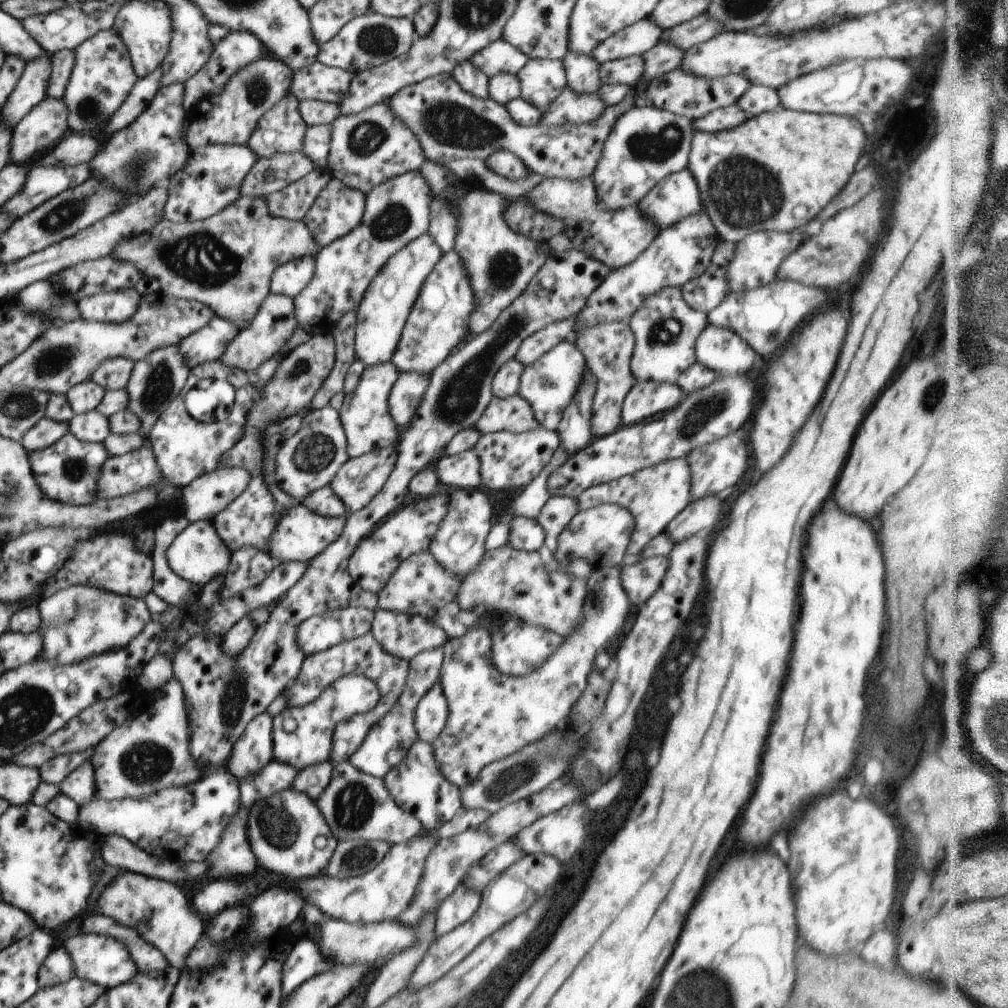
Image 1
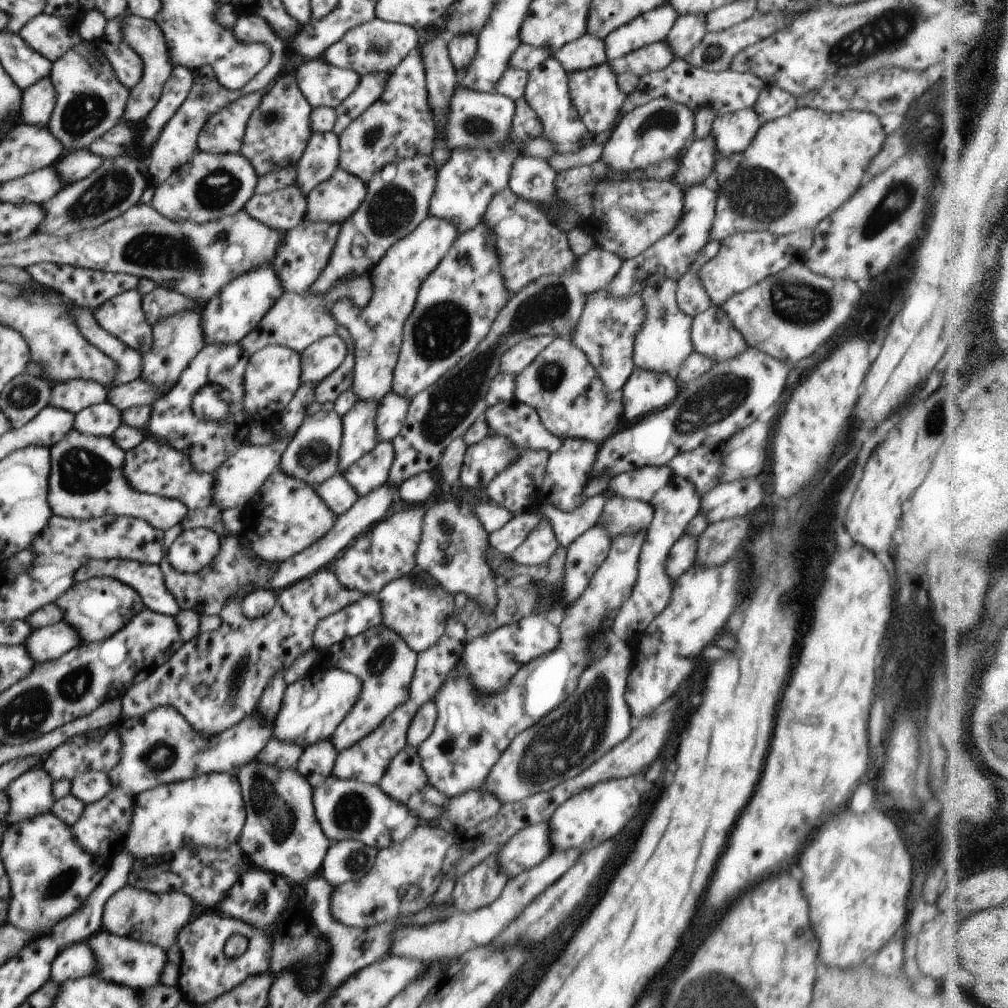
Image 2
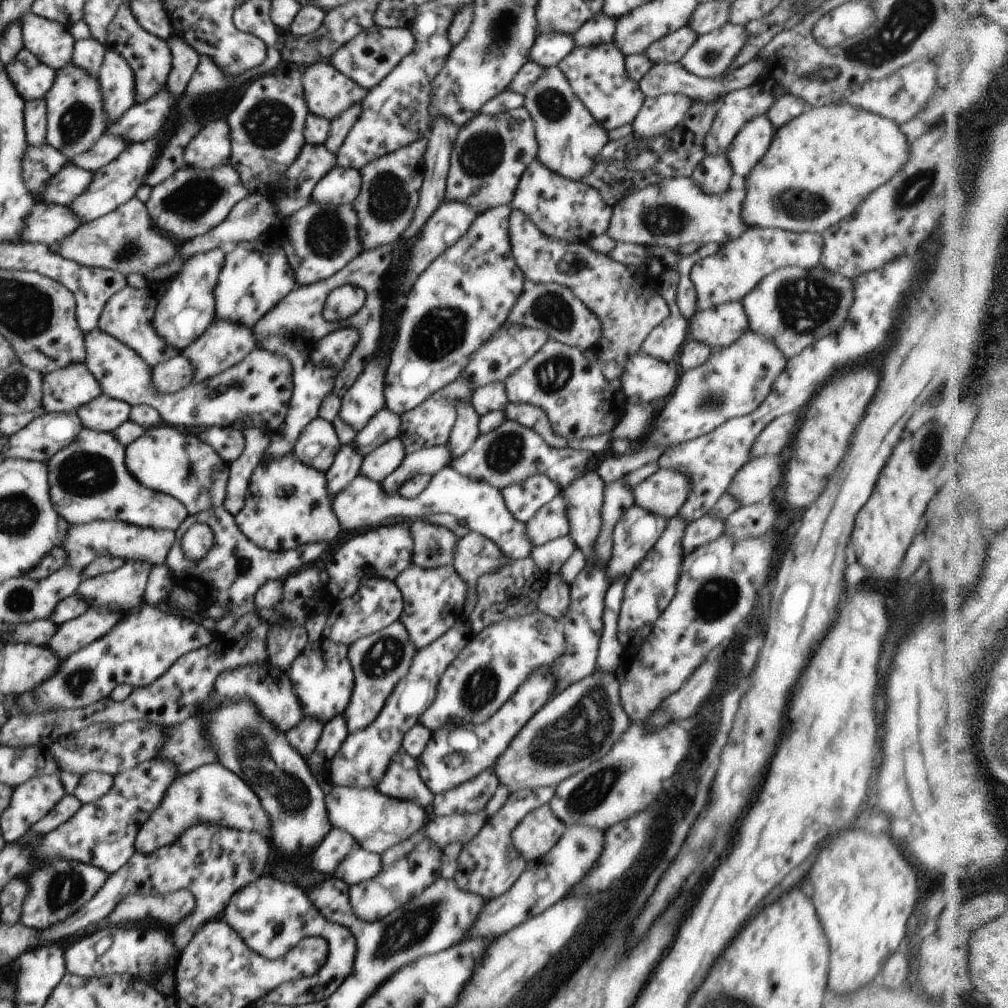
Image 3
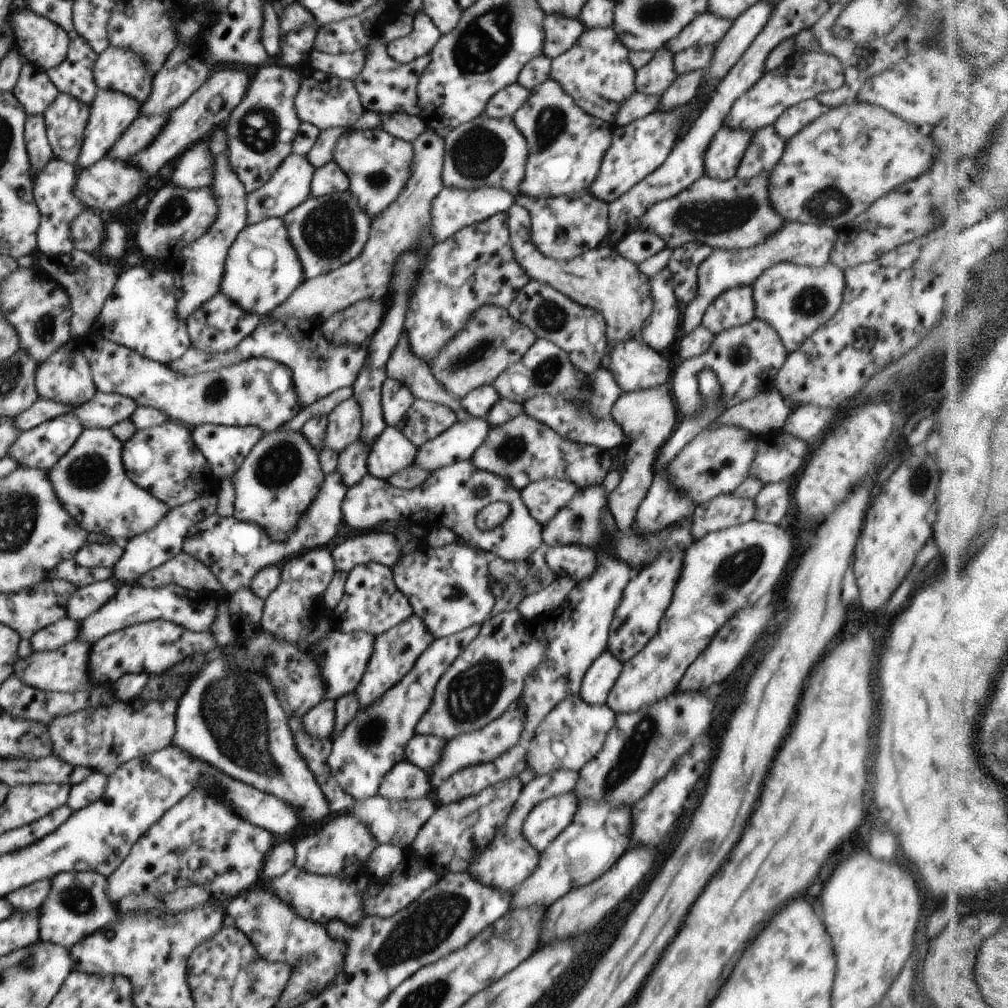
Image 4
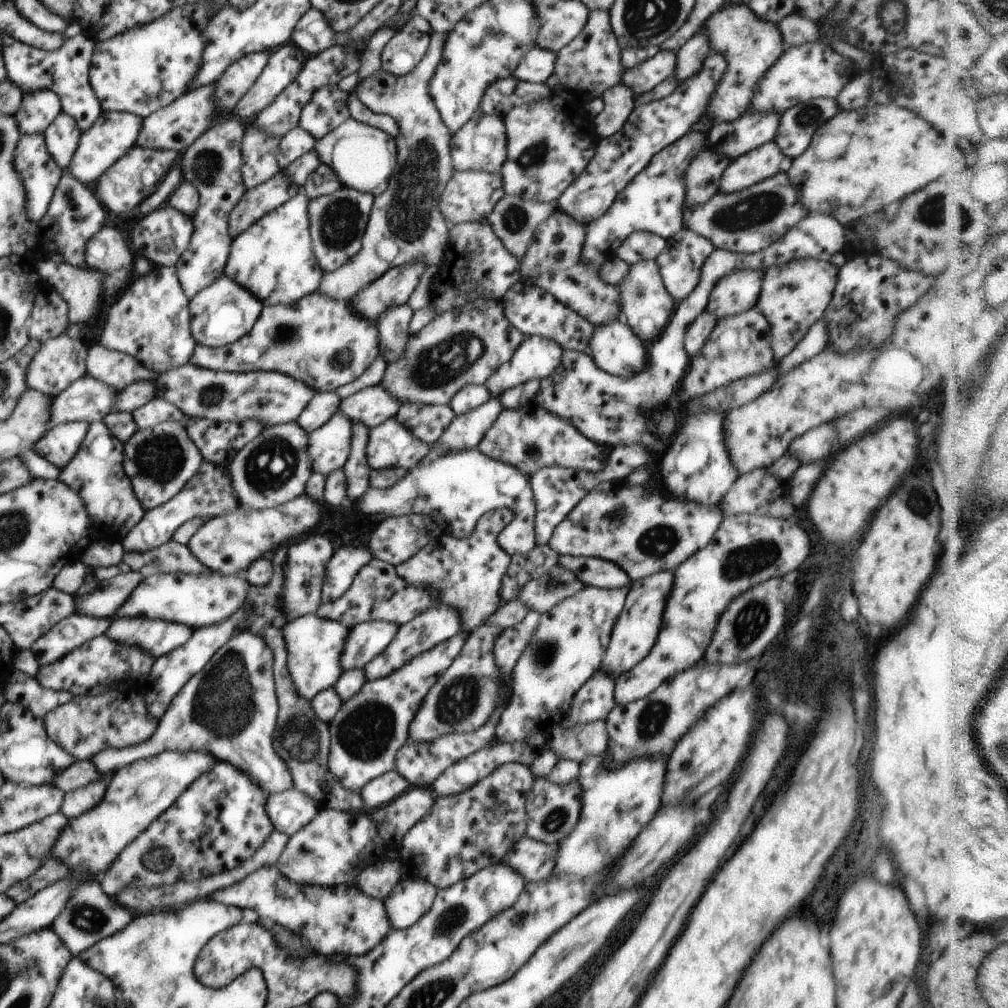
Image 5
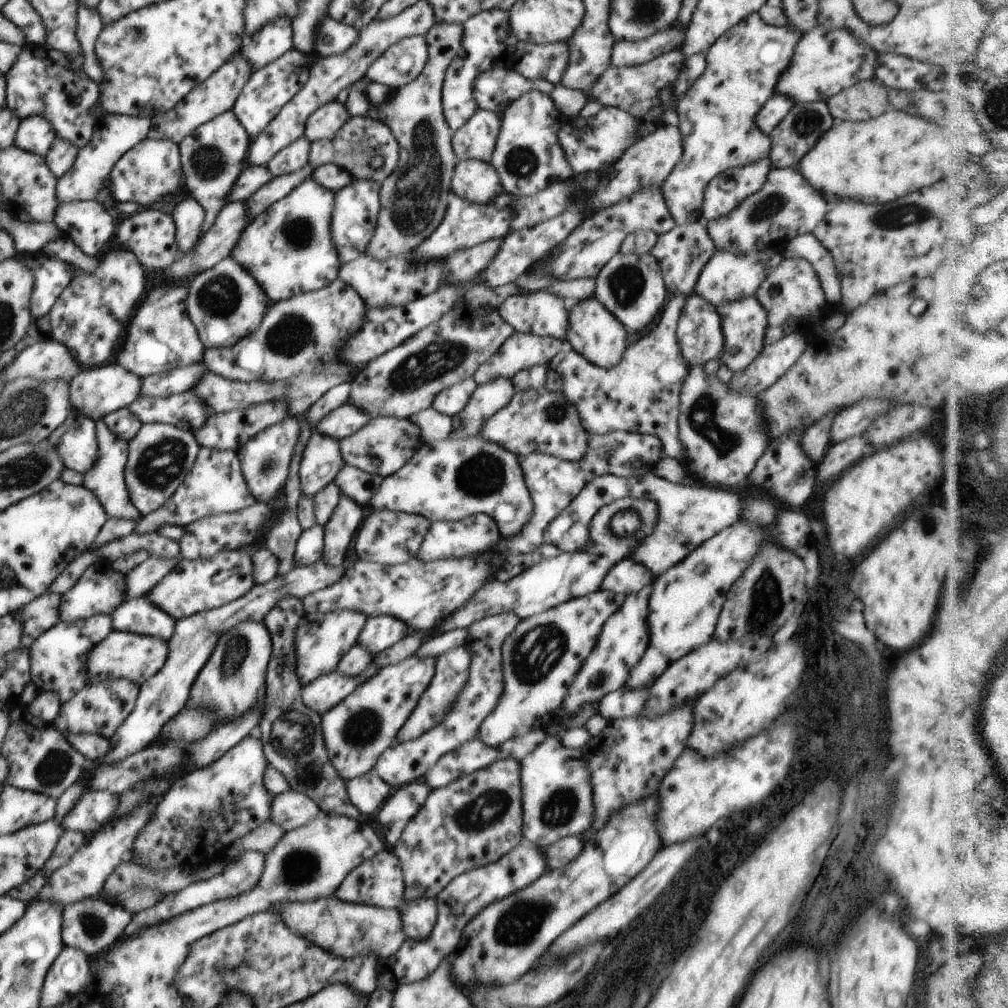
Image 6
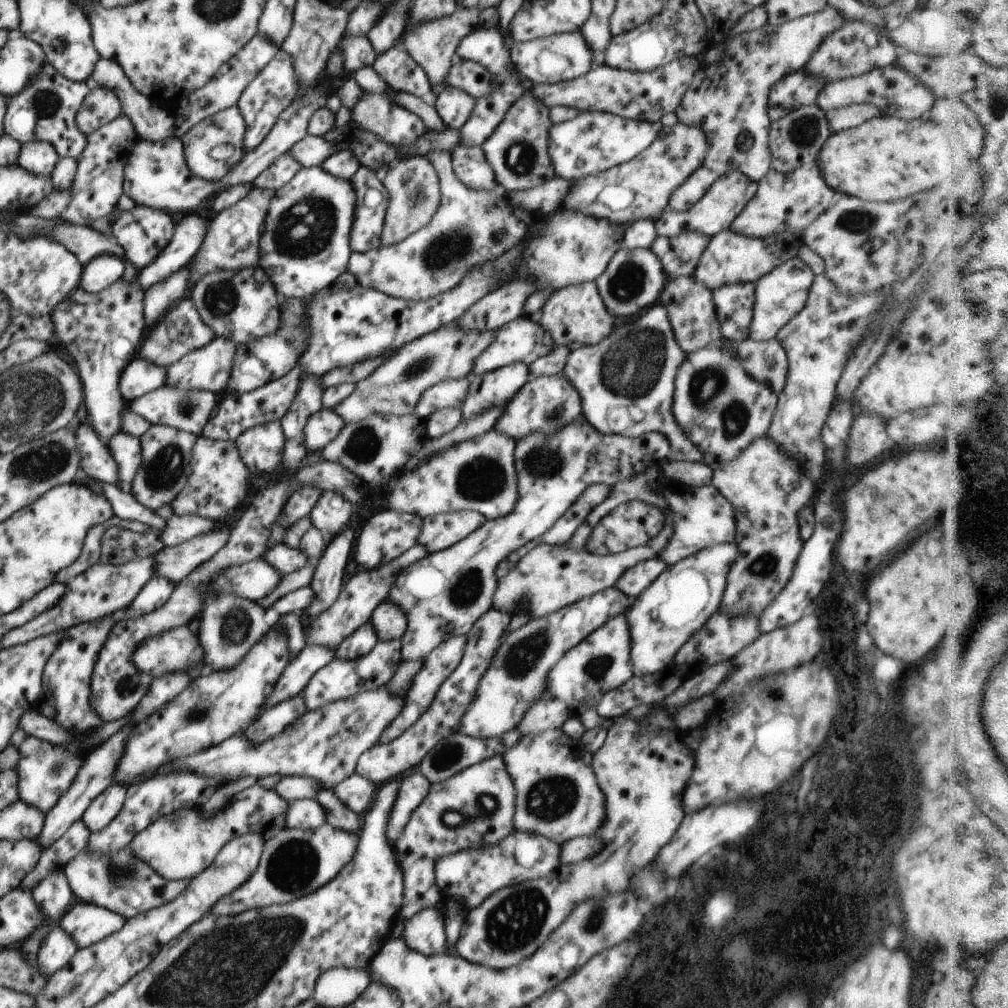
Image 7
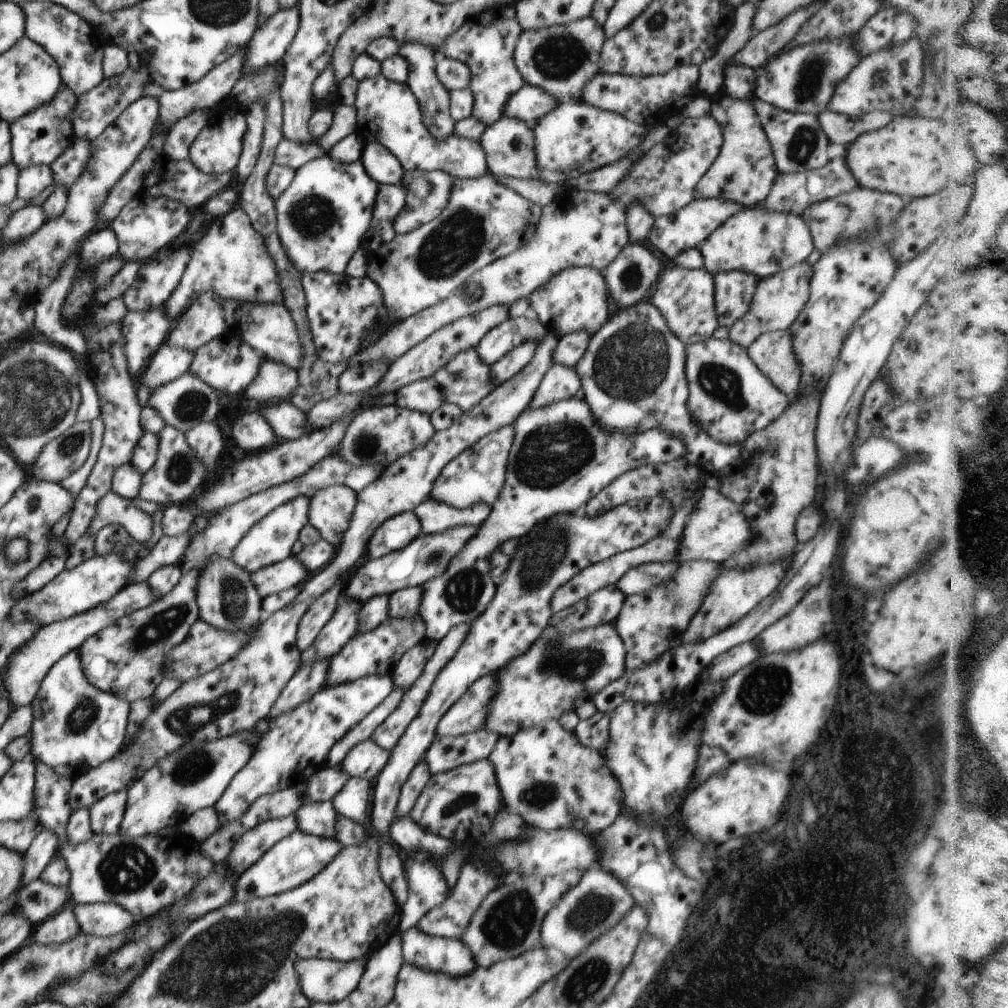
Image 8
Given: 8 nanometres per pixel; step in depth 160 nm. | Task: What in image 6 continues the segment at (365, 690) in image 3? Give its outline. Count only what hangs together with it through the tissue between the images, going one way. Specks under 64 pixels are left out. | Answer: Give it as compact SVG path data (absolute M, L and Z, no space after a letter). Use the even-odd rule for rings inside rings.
M624 498L624 500L615 500L604 505L593 516L590 523L589 535L591 545L582 551L574 551L573 553L562 553L551 559L544 559L538 564L532 565L530 568L523 570L518 576L511 578L509 581L490 581L482 585L471 597L466 604L457 608L451 615L445 616L441 623L431 631L412 631L406 633L402 640L396 642L385 651L373 655L373 663L378 669L388 665L398 664L401 660L408 658L414 654L418 654L417 650L432 637L440 637L441 634L456 629L468 629L476 621L482 620L492 615L499 615L507 612L514 612L521 619L540 614L545 610L554 608L563 602L583 597L600 589L600 584L604 580L606 571L620 562L623 558L630 557L631 548L636 546L638 540L642 540L653 530L653 526L657 517L657 504L648 502L648 500L632 500L632 498ZM632 510L638 514L641 520L641 527L638 532L617 535L611 527L612 517L617 512Z

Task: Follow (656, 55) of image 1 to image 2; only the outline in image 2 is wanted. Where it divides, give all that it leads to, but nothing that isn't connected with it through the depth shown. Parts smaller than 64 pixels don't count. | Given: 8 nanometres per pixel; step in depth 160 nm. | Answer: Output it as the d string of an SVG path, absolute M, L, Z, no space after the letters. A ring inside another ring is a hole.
M705 14L684 15L676 19L665 38L675 56L674 59L685 59L692 49L700 44L707 33L705 16Z

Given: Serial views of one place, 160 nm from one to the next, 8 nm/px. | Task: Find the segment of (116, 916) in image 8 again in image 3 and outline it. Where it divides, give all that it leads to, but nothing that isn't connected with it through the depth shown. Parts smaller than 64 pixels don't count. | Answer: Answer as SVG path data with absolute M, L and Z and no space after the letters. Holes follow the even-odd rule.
M56 859L35 868L26 877L30 888L22 906L20 922L30 928L48 928L54 922L68 918L102 888L108 877L109 874L98 866L84 864L79 860Z

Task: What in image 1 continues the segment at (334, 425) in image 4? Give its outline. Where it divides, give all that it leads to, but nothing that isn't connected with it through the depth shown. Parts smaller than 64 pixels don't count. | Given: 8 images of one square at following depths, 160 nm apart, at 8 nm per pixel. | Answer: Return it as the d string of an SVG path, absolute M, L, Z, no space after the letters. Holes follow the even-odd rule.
M426 232L393 254L372 279L356 312L355 353L366 367L391 360L422 283L443 254Z

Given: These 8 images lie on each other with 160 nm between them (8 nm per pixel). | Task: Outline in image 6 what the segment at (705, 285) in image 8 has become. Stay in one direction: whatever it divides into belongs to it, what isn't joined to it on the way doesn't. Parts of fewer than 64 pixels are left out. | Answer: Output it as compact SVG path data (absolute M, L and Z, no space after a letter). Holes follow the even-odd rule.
M696 294L685 299L685 310L678 319L677 328L684 360L690 366L704 365L708 360L719 360L724 337L717 308Z

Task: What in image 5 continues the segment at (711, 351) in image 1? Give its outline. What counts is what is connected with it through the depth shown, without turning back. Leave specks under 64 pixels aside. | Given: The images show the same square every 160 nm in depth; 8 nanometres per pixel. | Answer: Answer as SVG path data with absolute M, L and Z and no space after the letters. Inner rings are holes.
M736 270L721 278L709 296L707 311L724 320L756 306L764 271Z

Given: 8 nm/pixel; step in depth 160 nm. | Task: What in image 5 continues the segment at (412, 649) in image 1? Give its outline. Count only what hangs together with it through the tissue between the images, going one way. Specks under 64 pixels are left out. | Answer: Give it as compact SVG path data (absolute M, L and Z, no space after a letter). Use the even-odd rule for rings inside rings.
M496 509L484 513L468 537L457 539L452 535L440 534L414 556L395 566L398 577L409 585L435 589L439 602L457 611L461 630L469 635L484 625L501 606L499 588L511 563L511 556L500 548L497 536L512 519L510 509Z

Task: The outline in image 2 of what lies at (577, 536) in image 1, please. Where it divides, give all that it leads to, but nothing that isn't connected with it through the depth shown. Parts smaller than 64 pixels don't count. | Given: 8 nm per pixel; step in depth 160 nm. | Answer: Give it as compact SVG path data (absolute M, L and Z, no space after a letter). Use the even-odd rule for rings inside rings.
M612 497L604 503L597 522L606 529L607 535L612 540L613 537L617 537L618 535L628 535L629 533L634 535L635 533L648 530L653 514L654 509L651 507L651 504L645 503L644 501Z

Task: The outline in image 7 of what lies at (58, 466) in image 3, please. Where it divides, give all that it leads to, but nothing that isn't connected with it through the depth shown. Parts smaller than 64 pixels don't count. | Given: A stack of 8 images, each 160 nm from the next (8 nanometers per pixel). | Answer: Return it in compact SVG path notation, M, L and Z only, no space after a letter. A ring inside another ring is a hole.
M118 432L107 450L111 452L114 462L118 464L118 486L122 492L131 492L136 472L142 466L142 444L140 438L124 432Z

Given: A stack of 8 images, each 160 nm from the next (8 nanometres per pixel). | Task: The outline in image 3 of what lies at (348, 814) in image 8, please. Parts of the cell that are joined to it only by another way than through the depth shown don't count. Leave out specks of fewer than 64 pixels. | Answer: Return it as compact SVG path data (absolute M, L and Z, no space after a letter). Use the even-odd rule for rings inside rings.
M404 750L398 751L390 759L376 789L389 797L415 802L427 811L431 810L435 797L420 778L417 760Z

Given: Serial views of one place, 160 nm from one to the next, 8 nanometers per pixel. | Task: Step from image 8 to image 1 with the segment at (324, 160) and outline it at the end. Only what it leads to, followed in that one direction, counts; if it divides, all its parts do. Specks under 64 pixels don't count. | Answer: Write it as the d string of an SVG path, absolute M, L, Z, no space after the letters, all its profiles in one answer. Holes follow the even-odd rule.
M215 316L200 331L193 332L179 342L180 354L185 357L191 369L218 361L227 344L239 332L231 322Z

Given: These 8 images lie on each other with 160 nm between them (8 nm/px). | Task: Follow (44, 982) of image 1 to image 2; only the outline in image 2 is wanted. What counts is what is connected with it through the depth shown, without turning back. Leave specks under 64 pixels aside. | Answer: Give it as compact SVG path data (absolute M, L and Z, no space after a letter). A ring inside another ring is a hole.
M72 944L64 948L52 962L52 980L62 984L66 980L76 980L94 972L94 956L86 944Z

